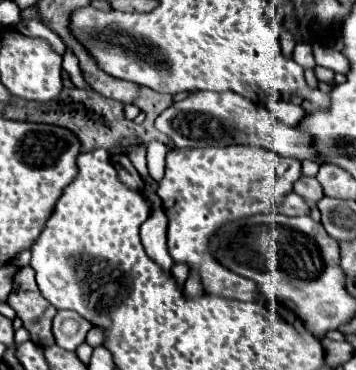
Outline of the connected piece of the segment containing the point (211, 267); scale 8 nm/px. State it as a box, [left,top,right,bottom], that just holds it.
[158,145,298,315]

